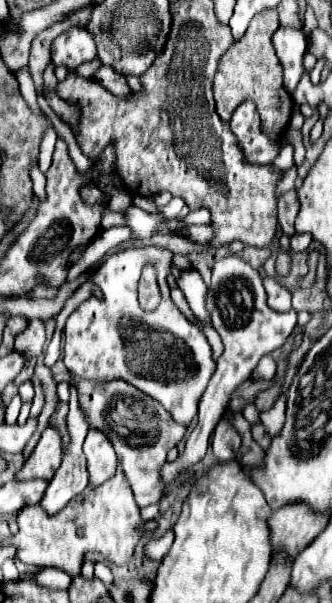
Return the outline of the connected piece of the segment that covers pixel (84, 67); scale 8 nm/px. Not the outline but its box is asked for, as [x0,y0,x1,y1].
[73,59,102,77]

